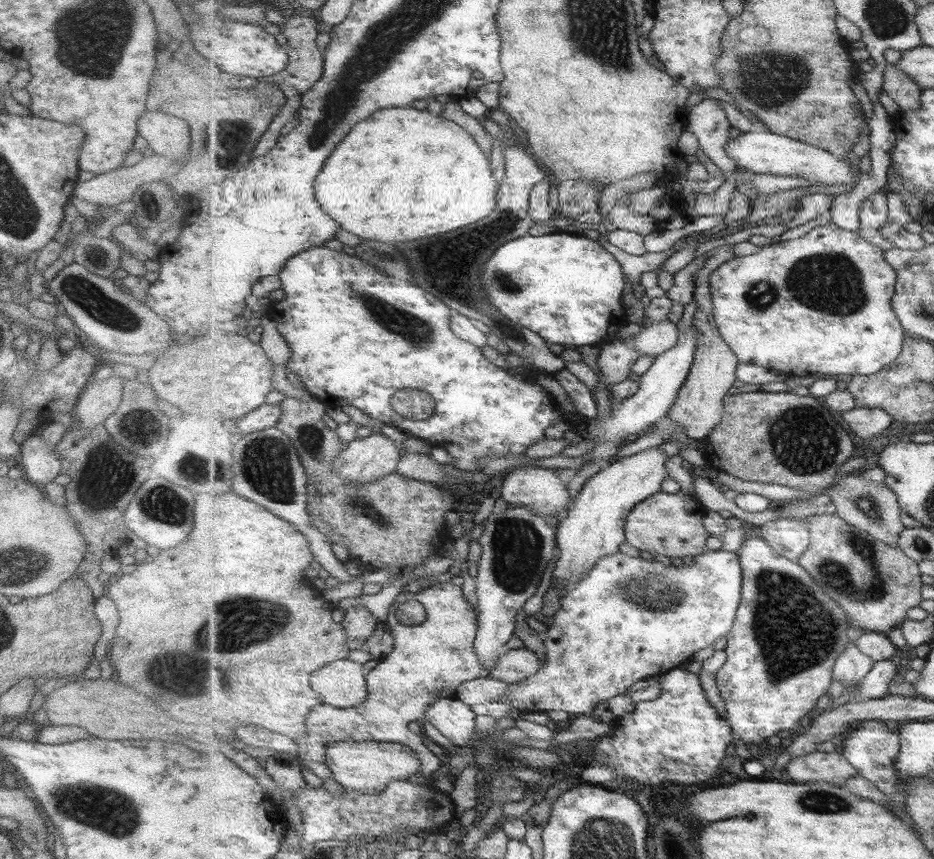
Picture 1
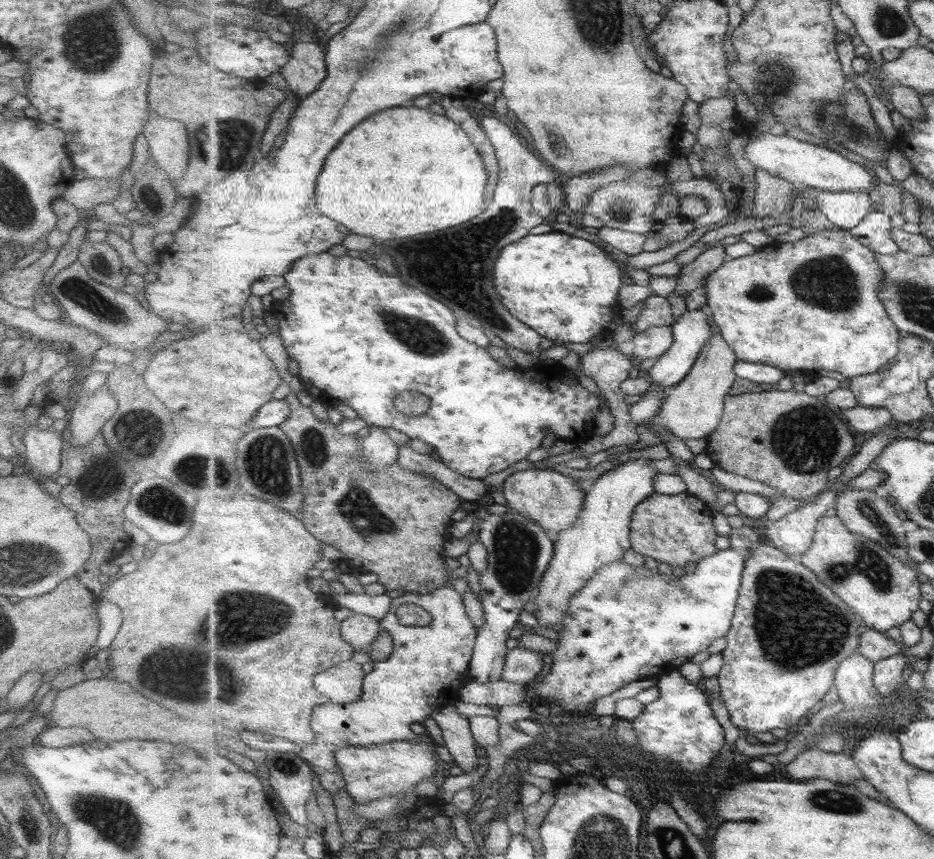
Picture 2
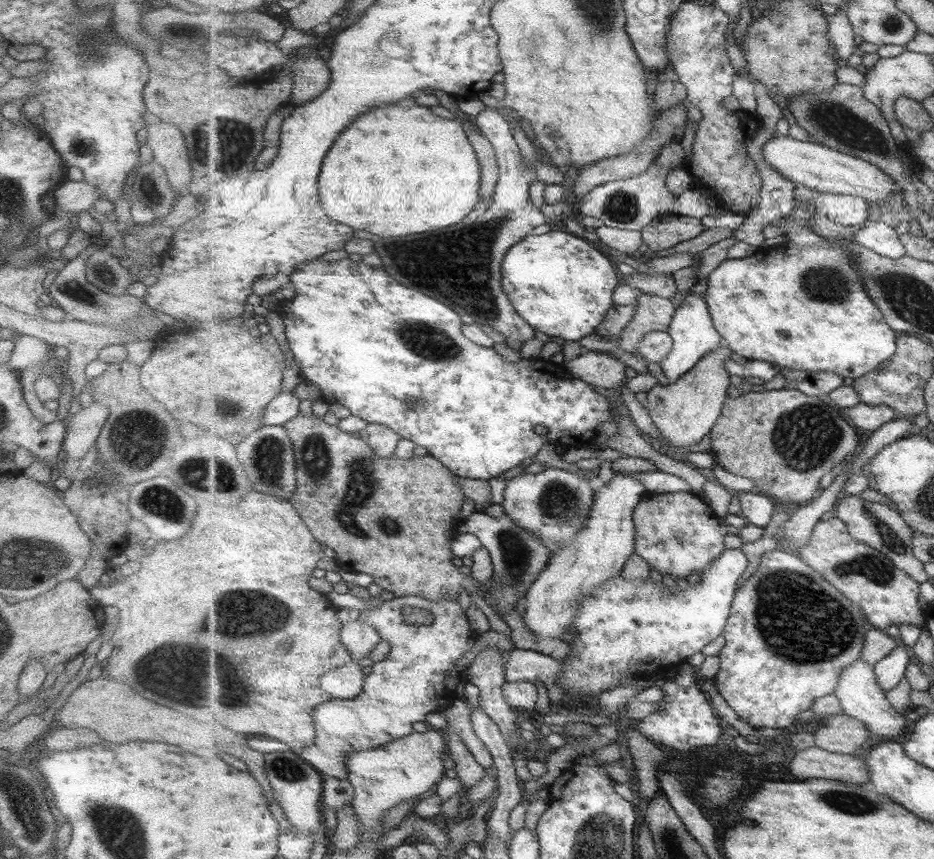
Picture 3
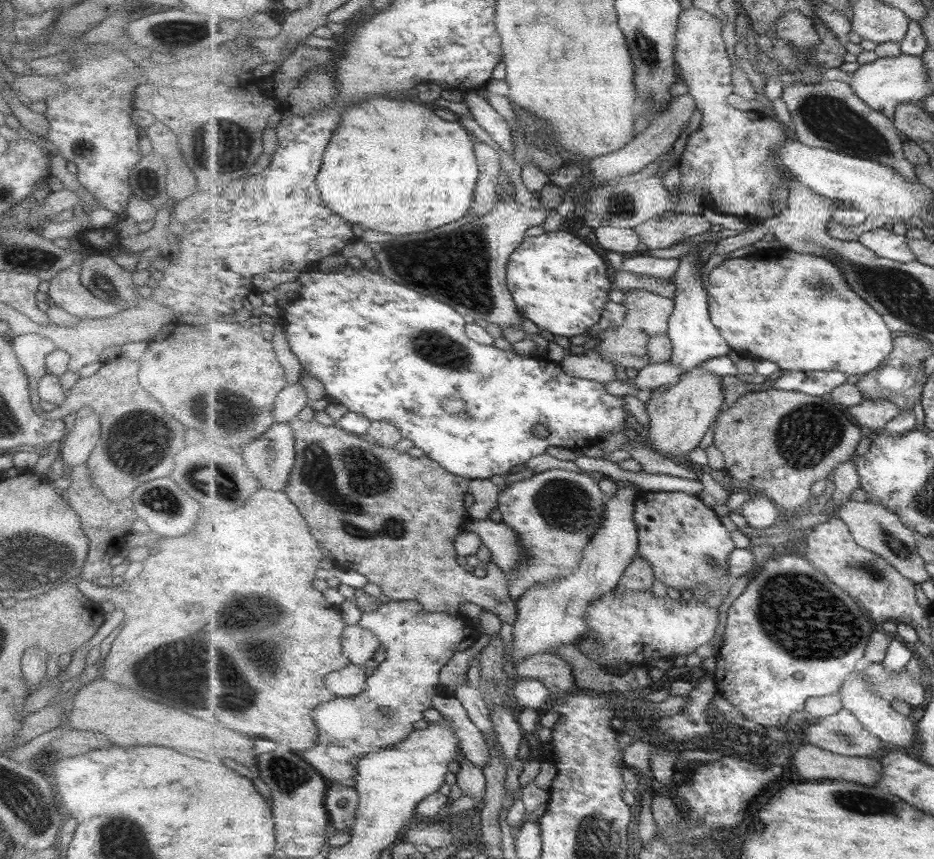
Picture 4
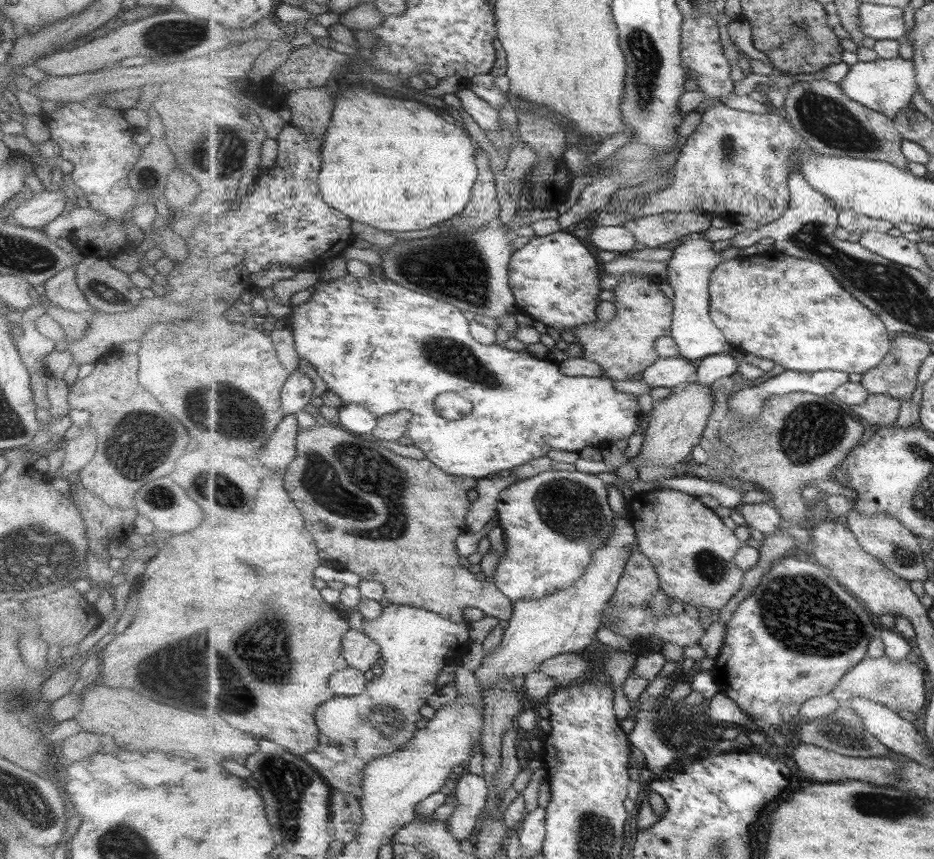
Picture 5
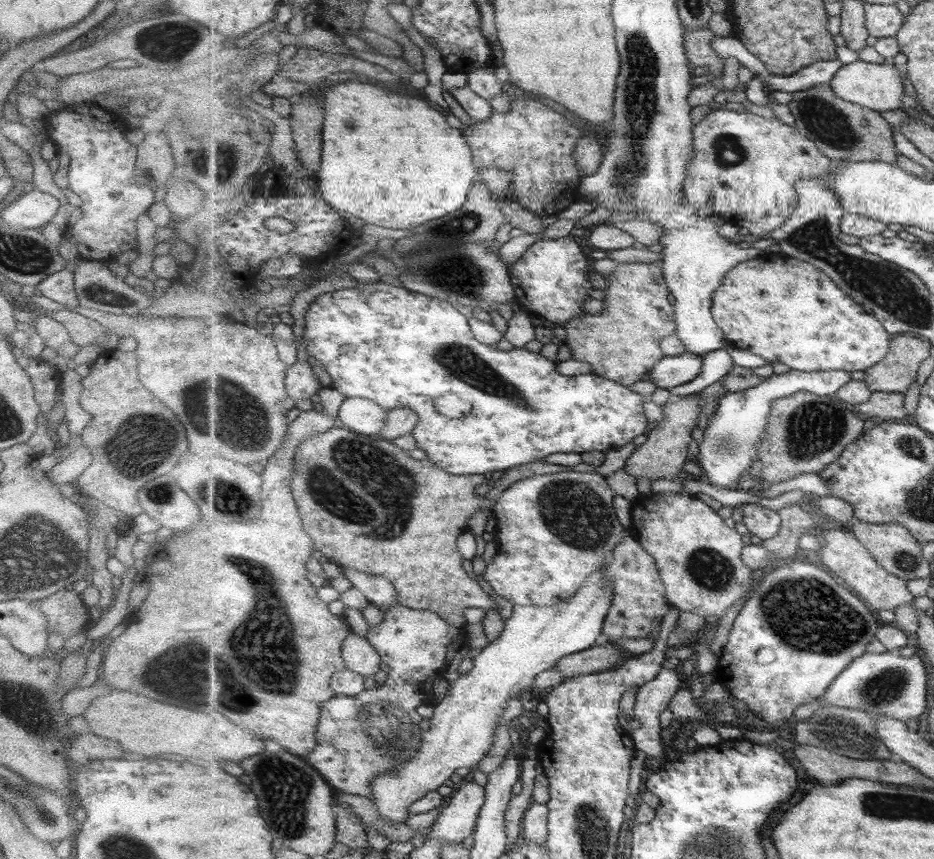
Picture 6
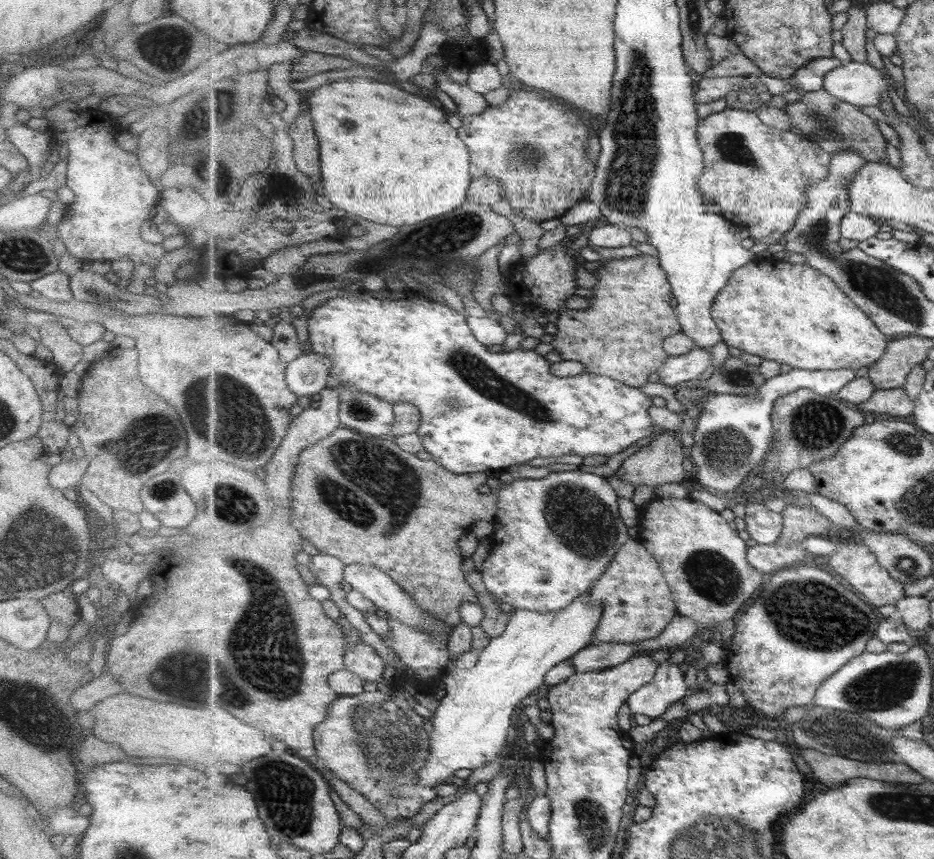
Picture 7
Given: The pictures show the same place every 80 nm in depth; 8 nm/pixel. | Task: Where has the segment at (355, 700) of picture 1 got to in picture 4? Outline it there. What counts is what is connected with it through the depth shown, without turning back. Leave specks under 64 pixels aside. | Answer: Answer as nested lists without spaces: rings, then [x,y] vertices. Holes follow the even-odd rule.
[[[351,664],[327,675],[326,685],[337,697],[352,697],[365,690],[367,681],[364,666]]]

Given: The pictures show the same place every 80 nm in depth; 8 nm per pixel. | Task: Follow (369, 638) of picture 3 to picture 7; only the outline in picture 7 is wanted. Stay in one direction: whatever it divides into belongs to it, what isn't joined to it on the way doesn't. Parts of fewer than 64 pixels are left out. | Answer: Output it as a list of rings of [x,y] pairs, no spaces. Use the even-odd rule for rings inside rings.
[[[356,642],[349,644],[346,651],[346,668],[367,682],[379,682],[383,678],[386,662],[368,644]]]

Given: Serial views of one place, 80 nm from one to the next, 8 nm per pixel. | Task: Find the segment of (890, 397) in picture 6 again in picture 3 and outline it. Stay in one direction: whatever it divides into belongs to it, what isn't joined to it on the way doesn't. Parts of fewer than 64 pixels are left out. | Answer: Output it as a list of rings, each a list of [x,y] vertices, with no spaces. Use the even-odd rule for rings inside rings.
[[[859,403],[854,407],[842,410],[849,417],[854,427],[875,432],[898,418],[896,410],[889,405],[870,405]]]

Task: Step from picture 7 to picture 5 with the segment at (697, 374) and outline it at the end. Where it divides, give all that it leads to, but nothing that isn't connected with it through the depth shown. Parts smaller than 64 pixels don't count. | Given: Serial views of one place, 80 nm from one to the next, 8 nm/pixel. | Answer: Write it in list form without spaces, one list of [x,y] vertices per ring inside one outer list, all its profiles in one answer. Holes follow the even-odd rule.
[[[682,357],[659,358],[655,365],[643,372],[643,380],[650,388],[659,386],[672,389],[685,386],[695,377],[699,363],[693,364]]]

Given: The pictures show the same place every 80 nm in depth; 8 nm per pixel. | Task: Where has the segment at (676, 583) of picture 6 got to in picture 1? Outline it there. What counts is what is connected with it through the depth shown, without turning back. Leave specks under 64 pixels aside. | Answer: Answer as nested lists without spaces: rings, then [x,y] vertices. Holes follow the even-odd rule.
[[[663,491],[653,494],[640,502],[631,511],[626,524],[627,543],[639,550],[646,550],[652,555],[662,554],[668,558],[699,558],[707,549],[709,531],[705,528],[705,520],[714,517],[712,513],[697,499],[683,491],[667,494]]]

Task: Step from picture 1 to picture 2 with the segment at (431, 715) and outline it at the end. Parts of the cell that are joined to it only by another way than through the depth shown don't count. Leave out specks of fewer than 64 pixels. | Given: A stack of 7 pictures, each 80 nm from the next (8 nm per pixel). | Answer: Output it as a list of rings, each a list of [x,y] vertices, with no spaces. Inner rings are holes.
[[[444,704],[438,708],[431,716],[439,728],[441,728],[444,746],[450,750],[450,754],[453,758],[455,765],[459,766],[463,773],[475,770],[480,766],[480,762],[477,760],[477,748],[475,747],[476,740],[471,730],[470,719],[462,714],[453,707],[453,704]]]

